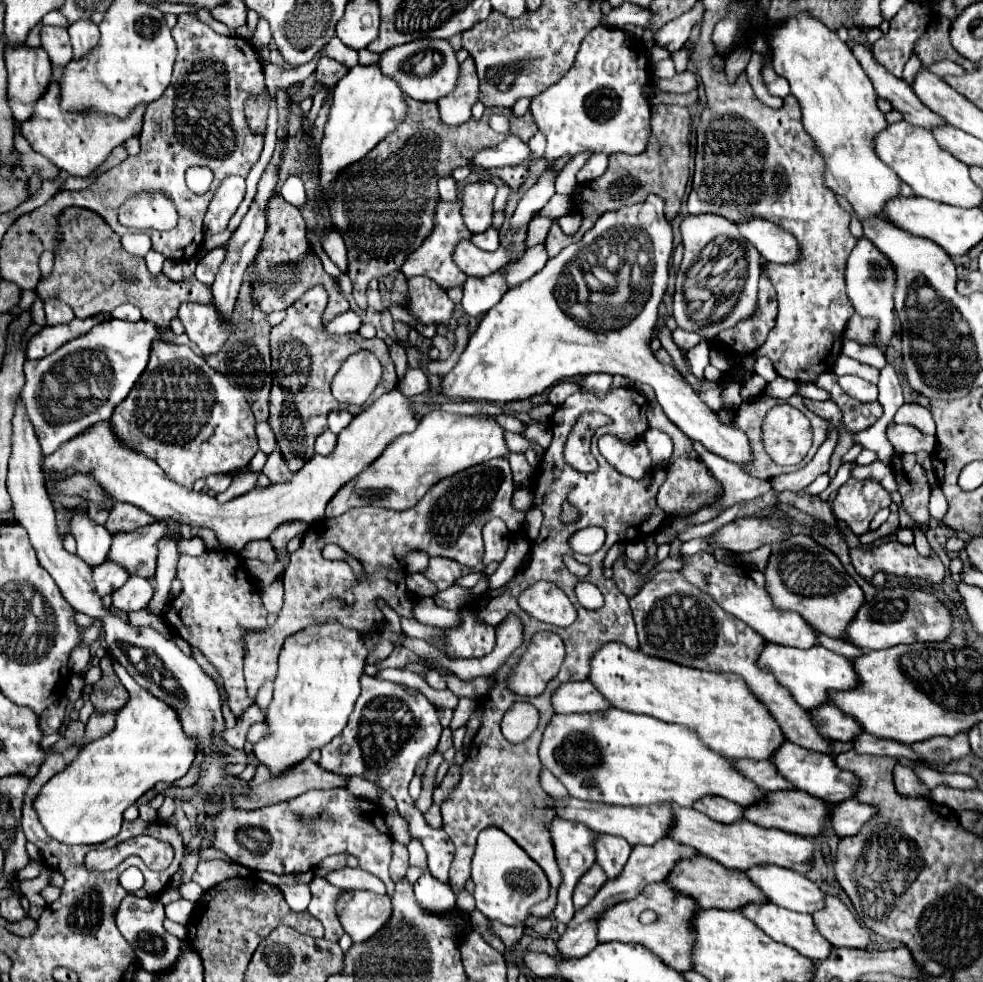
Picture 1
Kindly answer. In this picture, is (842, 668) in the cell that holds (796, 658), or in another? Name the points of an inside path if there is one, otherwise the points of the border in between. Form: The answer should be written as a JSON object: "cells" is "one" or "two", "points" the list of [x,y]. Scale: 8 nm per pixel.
{"cells":"one","points":[[829,679]]}

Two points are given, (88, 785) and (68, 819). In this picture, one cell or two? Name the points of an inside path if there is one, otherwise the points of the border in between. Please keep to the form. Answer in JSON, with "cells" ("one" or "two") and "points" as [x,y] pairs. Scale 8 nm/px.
{"cells":"one","points":[[76,802]]}

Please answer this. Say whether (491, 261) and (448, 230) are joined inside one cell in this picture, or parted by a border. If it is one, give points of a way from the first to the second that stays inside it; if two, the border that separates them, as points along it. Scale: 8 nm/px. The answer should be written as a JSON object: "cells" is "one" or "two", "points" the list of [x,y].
{"cells":"two","points":[[466,277],[466,274],[454,261],[454,253],[463,240],[471,241]]}

